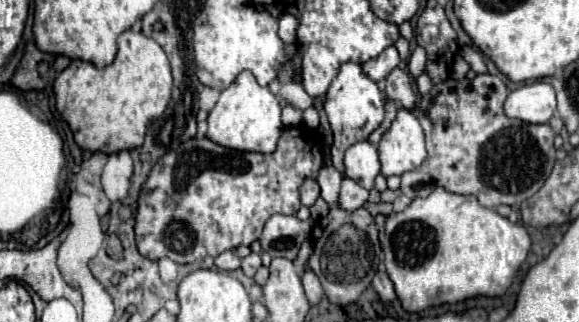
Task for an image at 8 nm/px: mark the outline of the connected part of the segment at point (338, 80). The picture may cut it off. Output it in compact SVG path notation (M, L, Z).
M344 64L340 68L338 76L332 80L332 84L326 92L324 110L326 110L328 122L330 122L330 128L332 128L332 134L334 134L332 162L342 172L342 176L344 176L342 156L344 156L346 148L352 146L354 142L368 140L368 136L382 124L382 120L384 120L384 102L386 102L386 94L380 92L378 84L374 80L370 80L362 72L362 66L358 66L358 64Z

